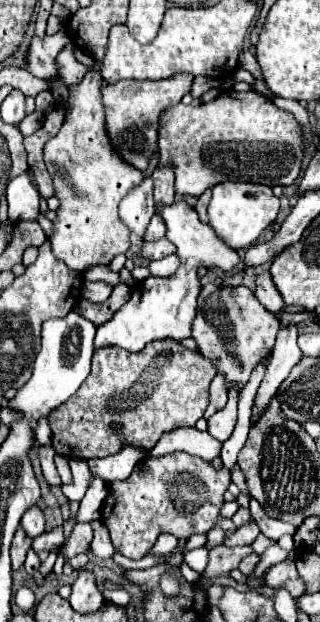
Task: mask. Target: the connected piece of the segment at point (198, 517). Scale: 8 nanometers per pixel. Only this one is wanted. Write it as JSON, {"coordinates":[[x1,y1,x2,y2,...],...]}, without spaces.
{"coordinates":[[170,453,162,459,144,459,134,467,126,481,110,483,110,497,106,497,102,505,102,523,108,527,116,551,130,559,146,557,162,531,186,539,194,533,206,535,220,525,226,535,232,535,236,526,231,519,220,515,230,481,226,469,216,471,210,463,190,453]]}

